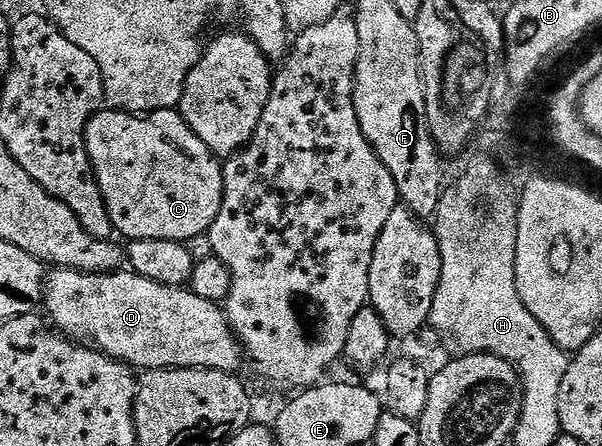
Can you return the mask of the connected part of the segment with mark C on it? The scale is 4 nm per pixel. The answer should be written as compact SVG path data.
M103 109L88 121L86 126L86 148L90 158L90 169L93 171L96 181L100 185L100 193L104 197L104 205L108 209L108 217L112 217L112 225L119 236L123 235L123 240L132 239L163 239L164 241L176 241L185 243L192 237L200 237L207 234L216 221L216 213L220 211L222 198L224 197L224 177L222 176L222 163L219 156L192 133L192 129L182 120L181 114L177 110L152 111L149 113L131 113L128 111L115 111L113 109Z

